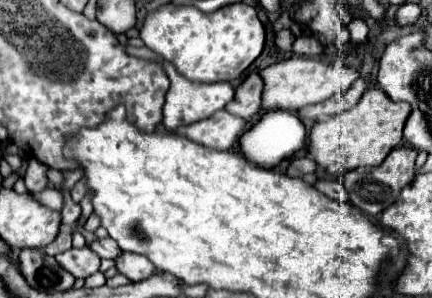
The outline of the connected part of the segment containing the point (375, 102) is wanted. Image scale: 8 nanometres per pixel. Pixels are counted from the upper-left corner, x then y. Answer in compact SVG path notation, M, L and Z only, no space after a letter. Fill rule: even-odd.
M370 87L366 91L366 97L362 97L362 101L354 109L336 113L328 121L320 121L312 127L310 153L314 153L318 167L328 171L330 175L342 175L344 171L356 167L380 165L386 155L402 141L402 131L410 113L410 103L396 103L380 87Z

